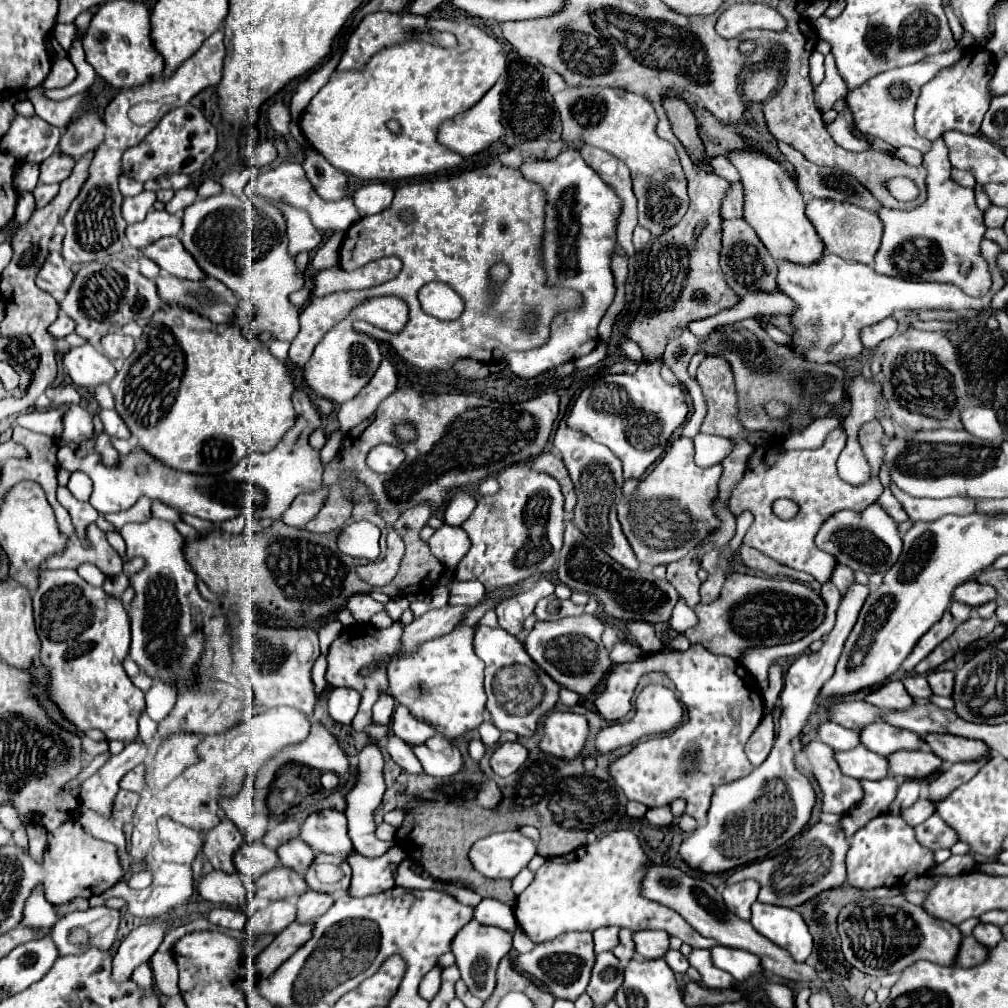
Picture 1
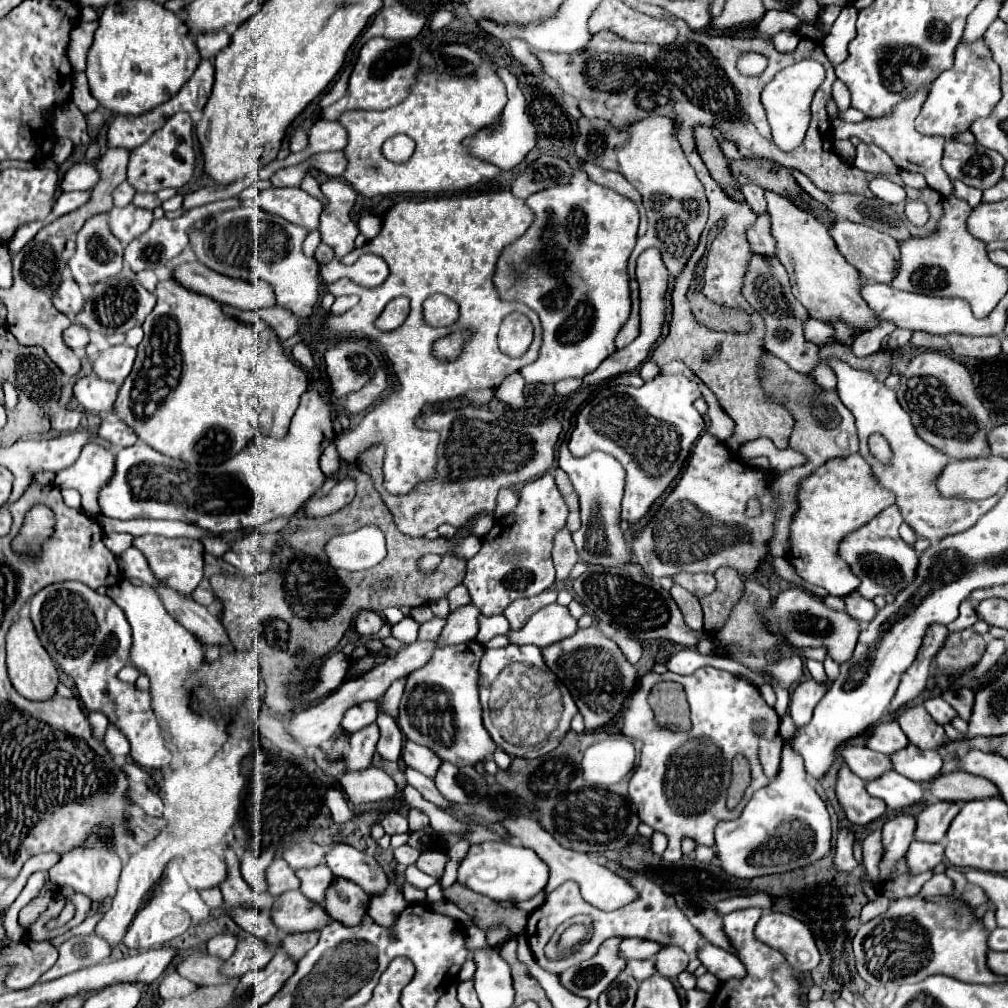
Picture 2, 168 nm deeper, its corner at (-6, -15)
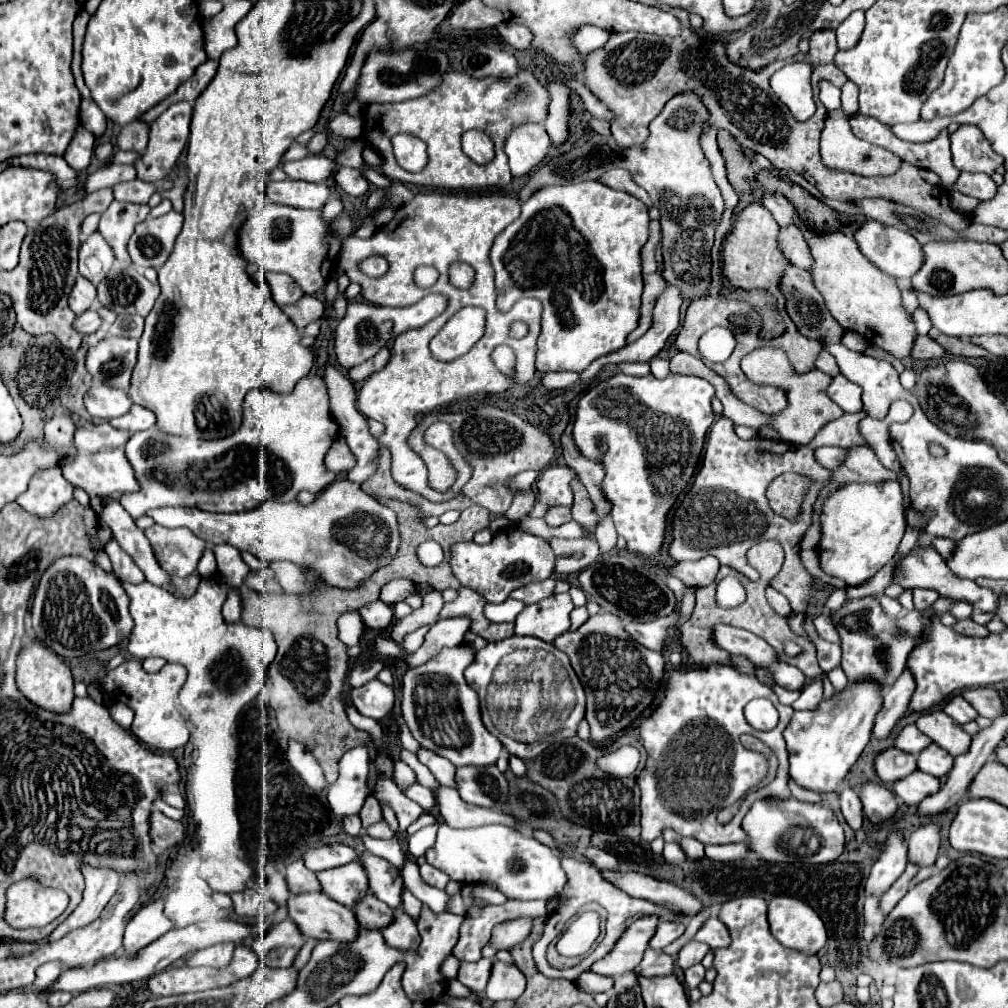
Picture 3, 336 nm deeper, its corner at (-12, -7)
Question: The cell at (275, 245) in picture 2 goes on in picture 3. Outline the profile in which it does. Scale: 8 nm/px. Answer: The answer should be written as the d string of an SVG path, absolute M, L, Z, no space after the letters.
M263 195L237 231L237 249L245 261L255 263L263 271L287 273L305 295L313 295L325 287L335 267L341 243L343 239L323 223L319 211L275 205Z

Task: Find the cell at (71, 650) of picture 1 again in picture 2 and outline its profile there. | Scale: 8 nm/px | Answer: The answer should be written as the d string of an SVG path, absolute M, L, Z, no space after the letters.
M81 581L51 583L31 599L31 621L35 631L61 671L73 677L81 701L89 711L101 711L117 725L131 743L131 757L143 767L165 767L171 751L165 745L161 725L151 707L151 693L137 693L135 685L117 679L121 667L129 661L131 627L125 613L113 599L99 595Z

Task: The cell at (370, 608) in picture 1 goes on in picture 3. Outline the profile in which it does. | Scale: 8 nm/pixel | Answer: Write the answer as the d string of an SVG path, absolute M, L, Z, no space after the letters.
M375 601L375 603L369 603L365 607L359 609L361 613L361 619L367 627L371 629L387 629L391 619L393 619L393 609L391 605L383 603L383 601Z

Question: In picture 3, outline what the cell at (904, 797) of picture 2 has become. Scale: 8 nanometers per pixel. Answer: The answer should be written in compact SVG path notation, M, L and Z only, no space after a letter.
M913 771L911 775L893 781L893 793L907 805L919 805L927 795L939 791L939 779L923 771Z

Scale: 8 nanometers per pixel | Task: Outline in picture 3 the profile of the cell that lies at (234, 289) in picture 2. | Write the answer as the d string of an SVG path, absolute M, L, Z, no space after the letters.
M277 273L277 283L275 283L275 279L271 277L271 279L269 279L269 285L271 285L273 299L275 299L277 305L289 305L289 303L295 303L297 299L303 297L303 291L299 291L297 283L295 283L289 275Z

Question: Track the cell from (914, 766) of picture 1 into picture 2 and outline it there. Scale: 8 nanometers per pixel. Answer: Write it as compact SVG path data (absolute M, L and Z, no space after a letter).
M955 771L947 775L939 775L927 793L933 799L939 801L951 801L951 803L965 803L973 799L983 799L983 797L999 797L999 791L995 783L991 783L985 777L971 775L967 771Z

